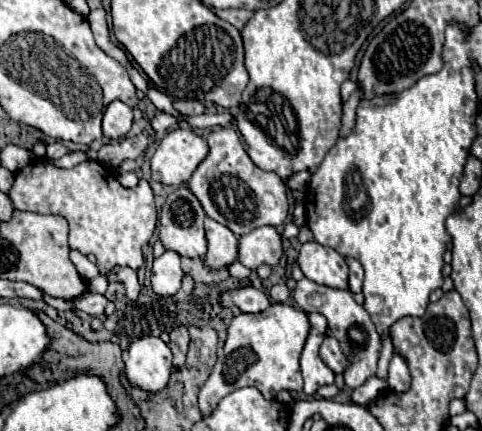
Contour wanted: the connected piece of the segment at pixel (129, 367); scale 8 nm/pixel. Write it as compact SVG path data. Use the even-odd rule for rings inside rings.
M139 338L129 346L125 376L133 388L145 392L159 392L167 386L167 380L171 376L171 358L173 354L161 338Z

